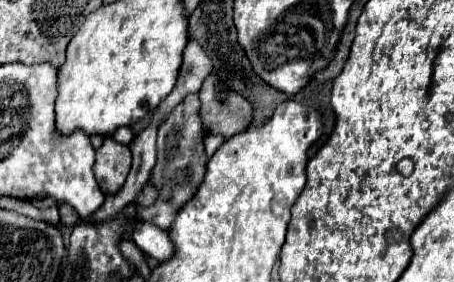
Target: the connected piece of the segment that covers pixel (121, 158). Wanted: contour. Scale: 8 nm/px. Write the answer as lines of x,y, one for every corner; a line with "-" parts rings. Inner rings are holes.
110,136
104,138
104,144
96,150
94,162
94,178
100,184
104,194
114,196
126,182
130,170
130,150
124,144
114,142

